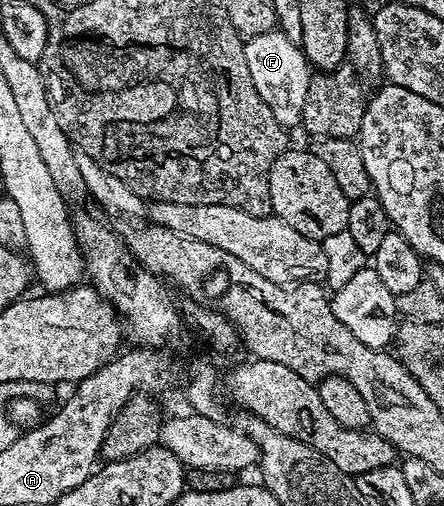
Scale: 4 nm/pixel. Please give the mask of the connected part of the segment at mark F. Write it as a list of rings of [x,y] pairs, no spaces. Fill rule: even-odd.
[[[273,30],[251,37],[244,45],[246,66],[254,82],[254,90],[270,108],[270,114],[285,130],[297,127],[302,118],[302,106],[306,106],[306,90],[310,79],[310,65],[299,44],[290,42],[286,34]]]

